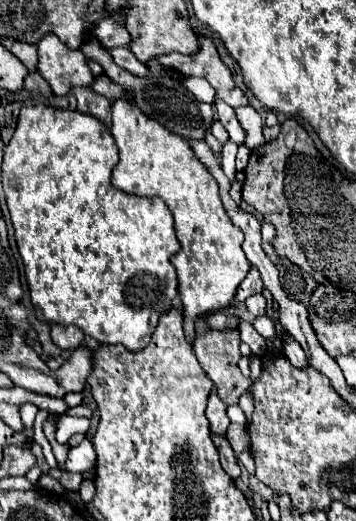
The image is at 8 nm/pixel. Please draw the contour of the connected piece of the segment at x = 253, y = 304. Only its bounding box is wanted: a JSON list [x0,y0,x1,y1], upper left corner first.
[245,294,265,316]

